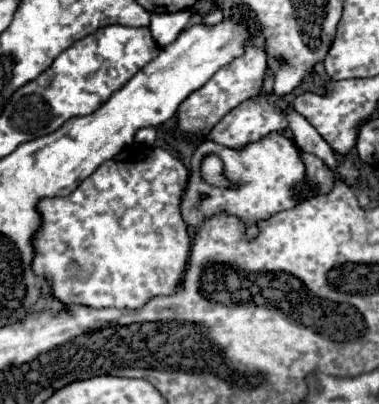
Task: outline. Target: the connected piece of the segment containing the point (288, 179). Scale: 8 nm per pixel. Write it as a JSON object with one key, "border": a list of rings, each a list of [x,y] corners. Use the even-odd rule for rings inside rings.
{"border":[[[269,132],[261,140],[245,144],[243,148],[229,148],[229,146],[221,146],[217,142],[205,140],[201,146],[197,146],[197,150],[191,156],[191,176],[181,194],[181,214],[183,214],[183,222],[195,234],[199,232],[199,228],[209,216],[223,214],[223,212],[237,216],[247,226],[245,238],[255,240],[259,236],[257,222],[269,220],[277,212],[295,208],[301,200],[305,200],[305,194],[313,190],[315,186],[307,182],[307,170],[305,170],[301,152],[297,150],[295,142],[281,132]],[[211,152],[221,156],[223,164],[229,164],[229,182],[235,184],[235,188],[215,188],[201,178],[199,164]],[[201,194],[205,194],[205,200],[197,200]],[[295,194],[301,194],[301,196],[295,198]]]}

